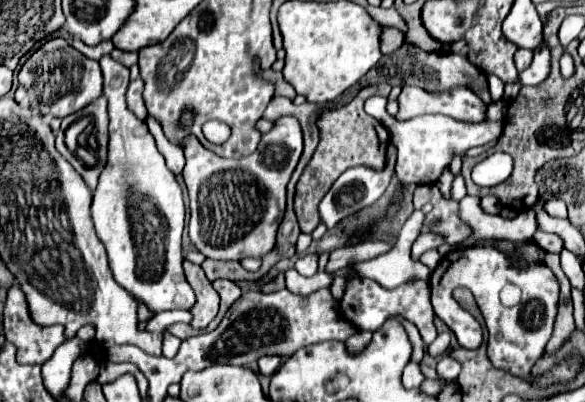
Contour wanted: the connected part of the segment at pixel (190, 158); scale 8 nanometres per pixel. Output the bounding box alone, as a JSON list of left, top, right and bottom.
[183,117,303,261]

